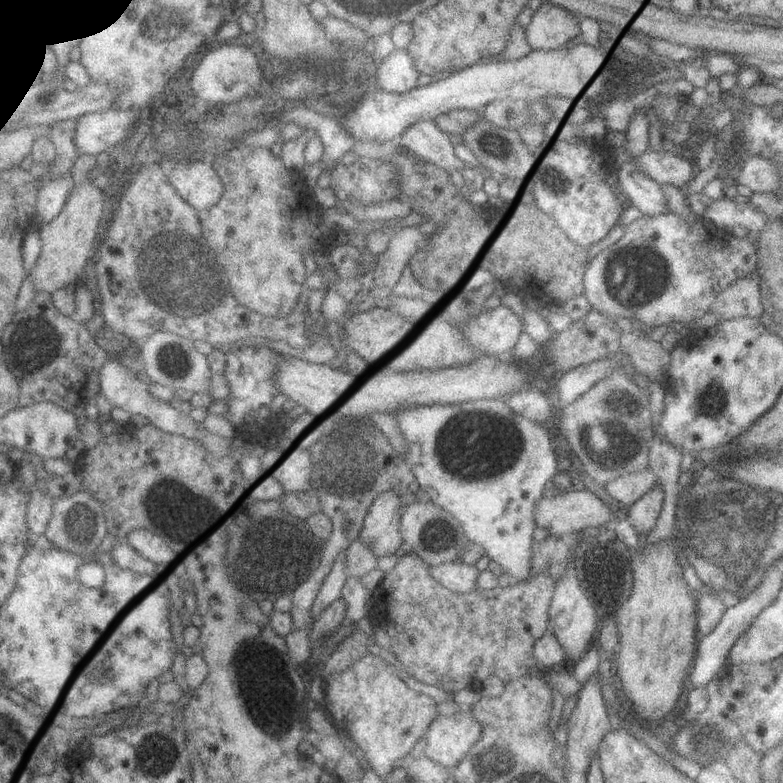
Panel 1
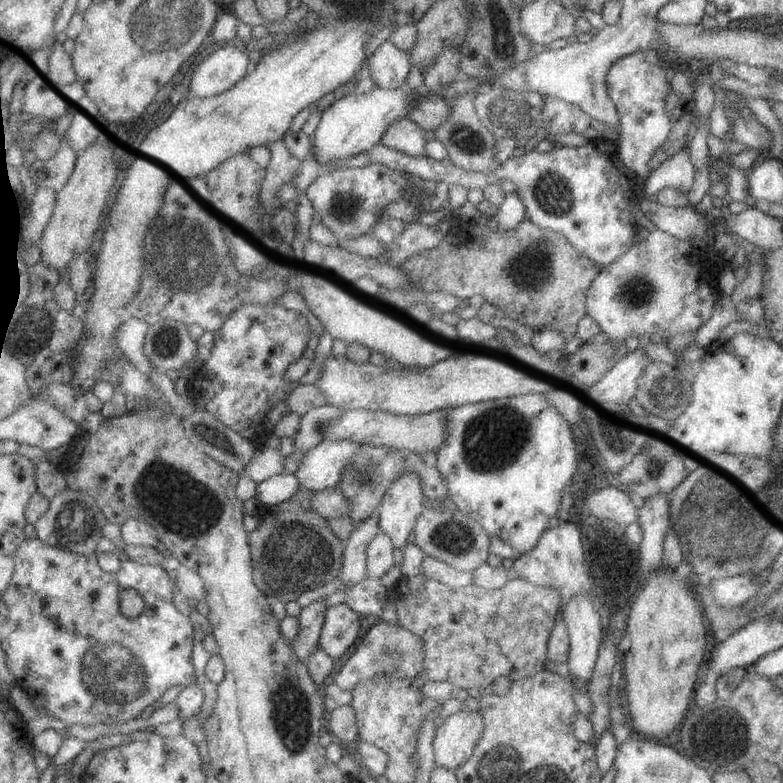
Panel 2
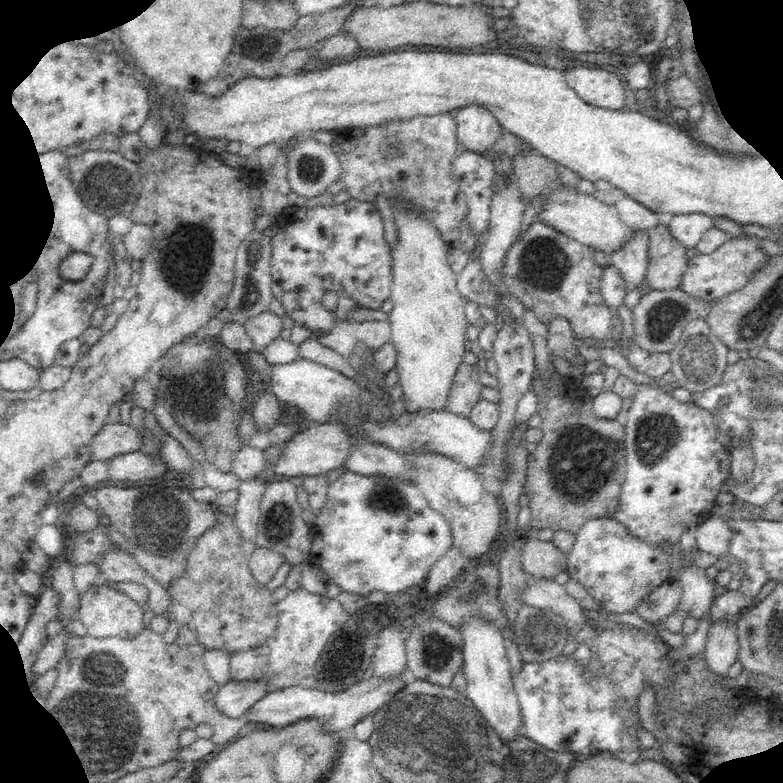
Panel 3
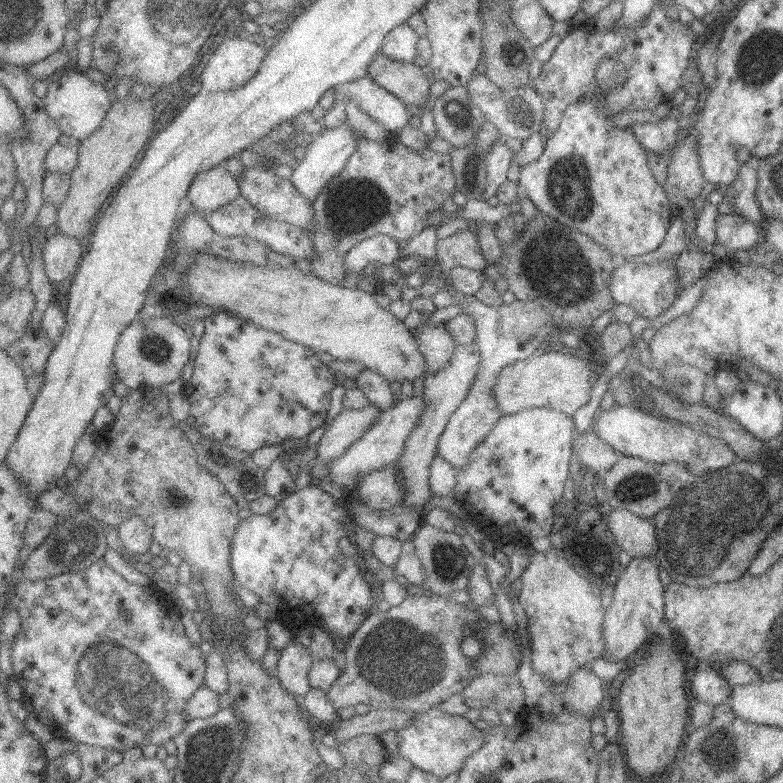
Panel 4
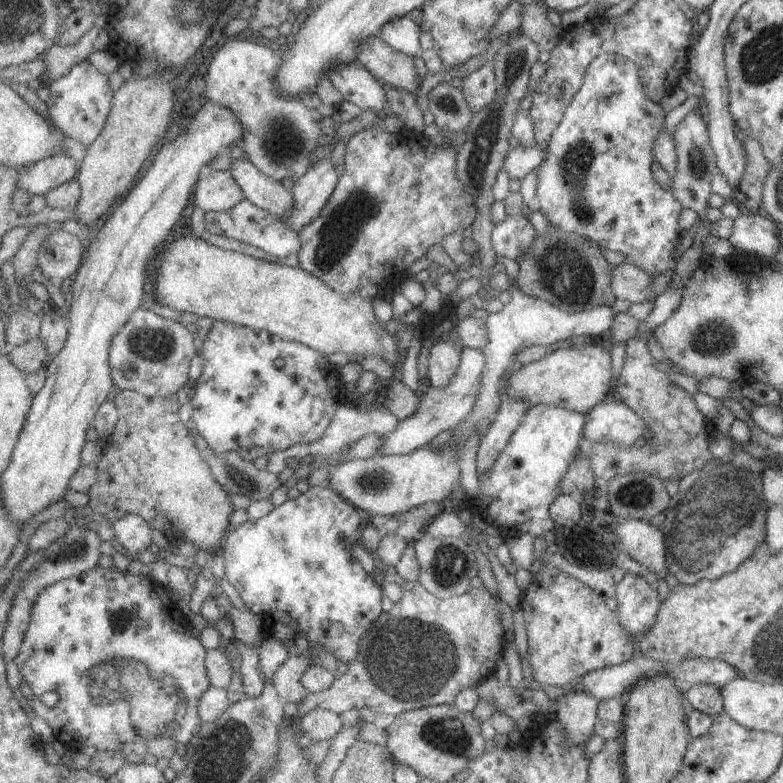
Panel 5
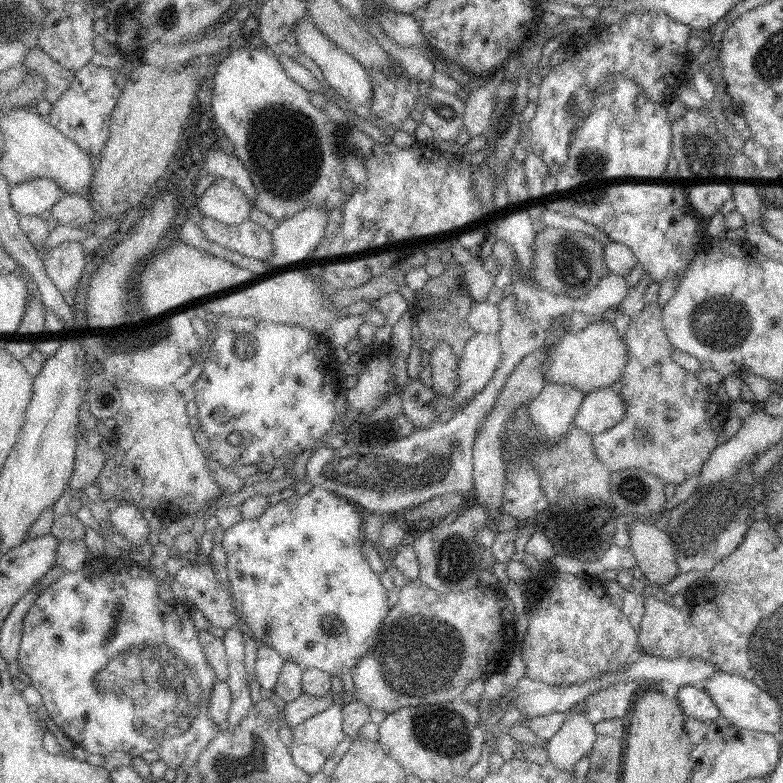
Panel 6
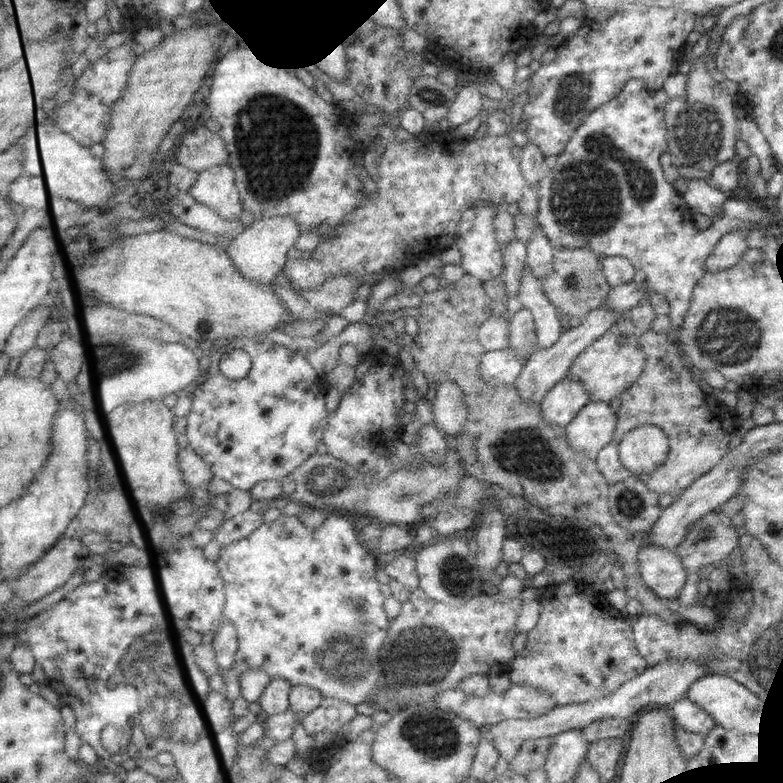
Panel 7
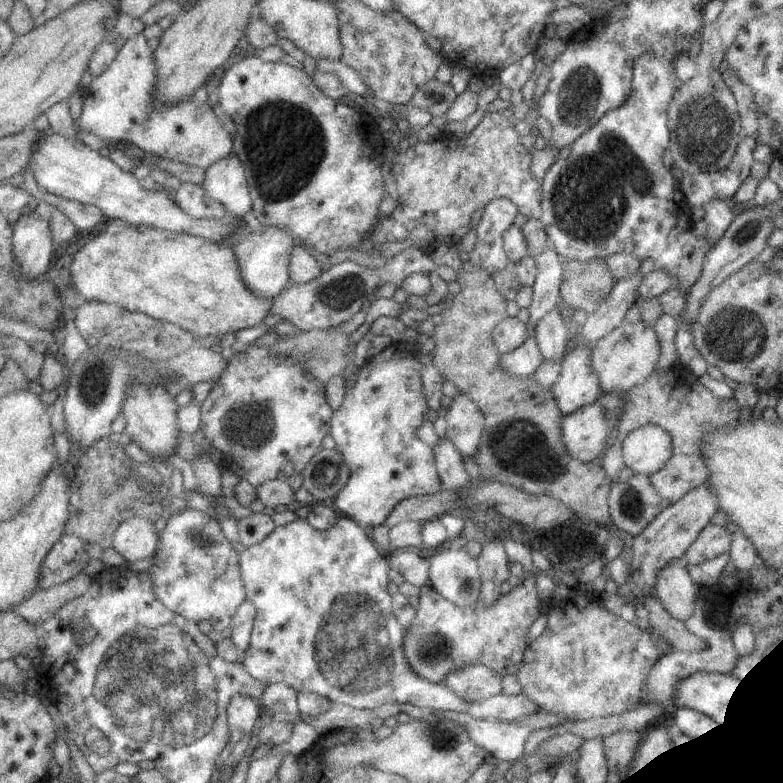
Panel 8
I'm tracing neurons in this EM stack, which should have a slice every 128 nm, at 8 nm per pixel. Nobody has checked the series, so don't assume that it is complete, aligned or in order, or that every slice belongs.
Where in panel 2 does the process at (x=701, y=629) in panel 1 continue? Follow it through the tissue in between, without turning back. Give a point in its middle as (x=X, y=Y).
(x=734, y=590)

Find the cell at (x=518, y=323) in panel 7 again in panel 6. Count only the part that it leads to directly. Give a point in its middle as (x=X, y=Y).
(x=384, y=478)

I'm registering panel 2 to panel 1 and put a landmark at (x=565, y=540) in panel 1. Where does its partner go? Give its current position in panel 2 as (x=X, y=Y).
(x=578, y=535)

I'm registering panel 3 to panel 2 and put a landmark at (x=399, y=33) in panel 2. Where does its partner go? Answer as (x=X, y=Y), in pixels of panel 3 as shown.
(x=713, y=221)

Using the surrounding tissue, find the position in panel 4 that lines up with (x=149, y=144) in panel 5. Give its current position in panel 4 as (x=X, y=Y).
(x=149, y=144)

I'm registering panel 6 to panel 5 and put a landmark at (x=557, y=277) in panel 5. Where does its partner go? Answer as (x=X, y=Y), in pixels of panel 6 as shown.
(x=554, y=261)

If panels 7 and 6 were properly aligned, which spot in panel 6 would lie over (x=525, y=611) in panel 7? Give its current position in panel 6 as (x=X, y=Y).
(x=529, y=605)

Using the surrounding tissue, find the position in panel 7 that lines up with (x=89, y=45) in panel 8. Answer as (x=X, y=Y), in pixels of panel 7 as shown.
(x=83, y=46)

